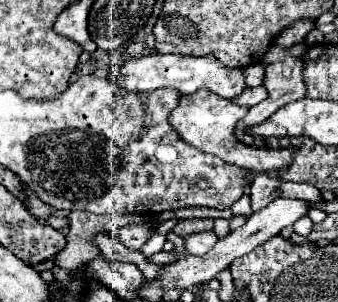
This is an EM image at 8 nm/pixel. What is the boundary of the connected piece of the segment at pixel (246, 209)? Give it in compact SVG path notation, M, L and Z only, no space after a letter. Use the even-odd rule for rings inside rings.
M243 195L233 207L231 207L231 213L233 215L245 215L245 217L249 217L253 211L251 211L251 201L249 201L249 197L247 195Z

